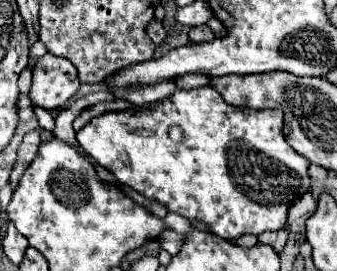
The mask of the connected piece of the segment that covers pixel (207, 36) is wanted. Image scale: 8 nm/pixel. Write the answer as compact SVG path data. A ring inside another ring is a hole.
M199 25L199 27L193 27L189 31L189 39L193 43L203 43L203 41L213 41L215 39L215 33L207 27L207 25Z

